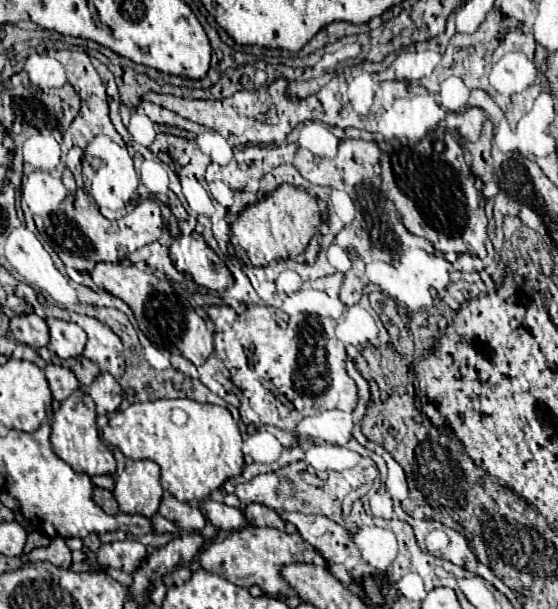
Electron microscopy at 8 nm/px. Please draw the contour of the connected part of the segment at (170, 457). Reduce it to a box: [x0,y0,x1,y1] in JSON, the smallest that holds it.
[103,398,243,502]

